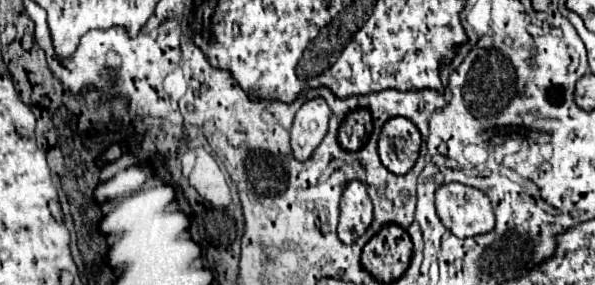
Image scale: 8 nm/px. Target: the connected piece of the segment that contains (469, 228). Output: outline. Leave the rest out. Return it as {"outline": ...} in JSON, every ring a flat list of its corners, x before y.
{"outline":[[463,183,441,185,435,195,441,223,457,237,489,233,495,227,491,203,485,193]]}

